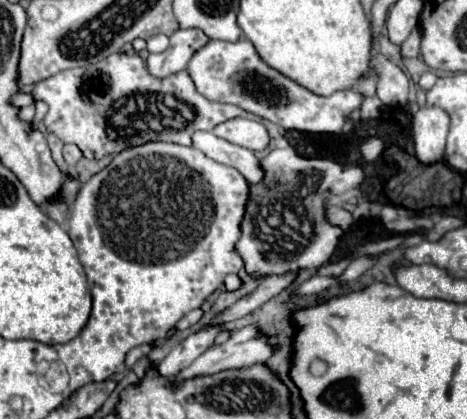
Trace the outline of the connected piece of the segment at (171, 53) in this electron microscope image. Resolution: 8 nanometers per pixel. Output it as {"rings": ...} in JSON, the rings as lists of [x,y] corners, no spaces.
{"rings":[[[196,28],[176,30],[170,36],[168,50],[148,56],[148,60],[146,60],[148,72],[154,78],[166,78],[170,74],[184,70],[188,60],[192,58],[192,52],[196,52],[196,48],[202,48],[206,42],[208,42],[208,38],[204,36],[204,32],[200,32]]]}

